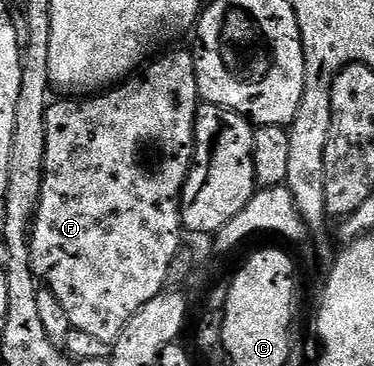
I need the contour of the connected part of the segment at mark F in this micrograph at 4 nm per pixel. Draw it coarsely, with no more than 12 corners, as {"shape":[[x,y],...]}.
{"shape":[[194,54],[45,112],[33,272],[116,341],[167,285]]}

